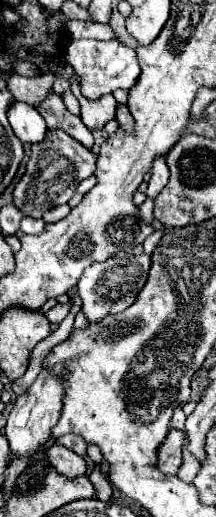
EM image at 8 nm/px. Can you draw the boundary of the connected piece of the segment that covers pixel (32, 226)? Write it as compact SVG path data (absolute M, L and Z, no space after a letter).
M22 218L22 224L20 224L24 234L40 234L44 226L46 226L44 220L32 220L32 218Z

